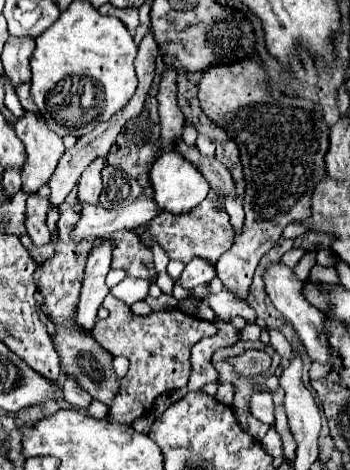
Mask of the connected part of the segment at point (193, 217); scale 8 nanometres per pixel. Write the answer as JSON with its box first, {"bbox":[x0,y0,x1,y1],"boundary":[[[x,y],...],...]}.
{"bbox":[140,199,234,263],"boundary":[[[206,199],[204,203],[200,203],[198,207],[194,207],[184,215],[176,215],[176,223],[160,223],[160,233],[140,235],[140,243],[146,243],[146,247],[152,247],[152,241],[156,241],[170,259],[182,263],[188,263],[194,257],[202,257],[216,263],[220,255],[230,249],[232,239],[234,239],[234,229],[230,225],[228,213],[218,211],[212,199]]]}

